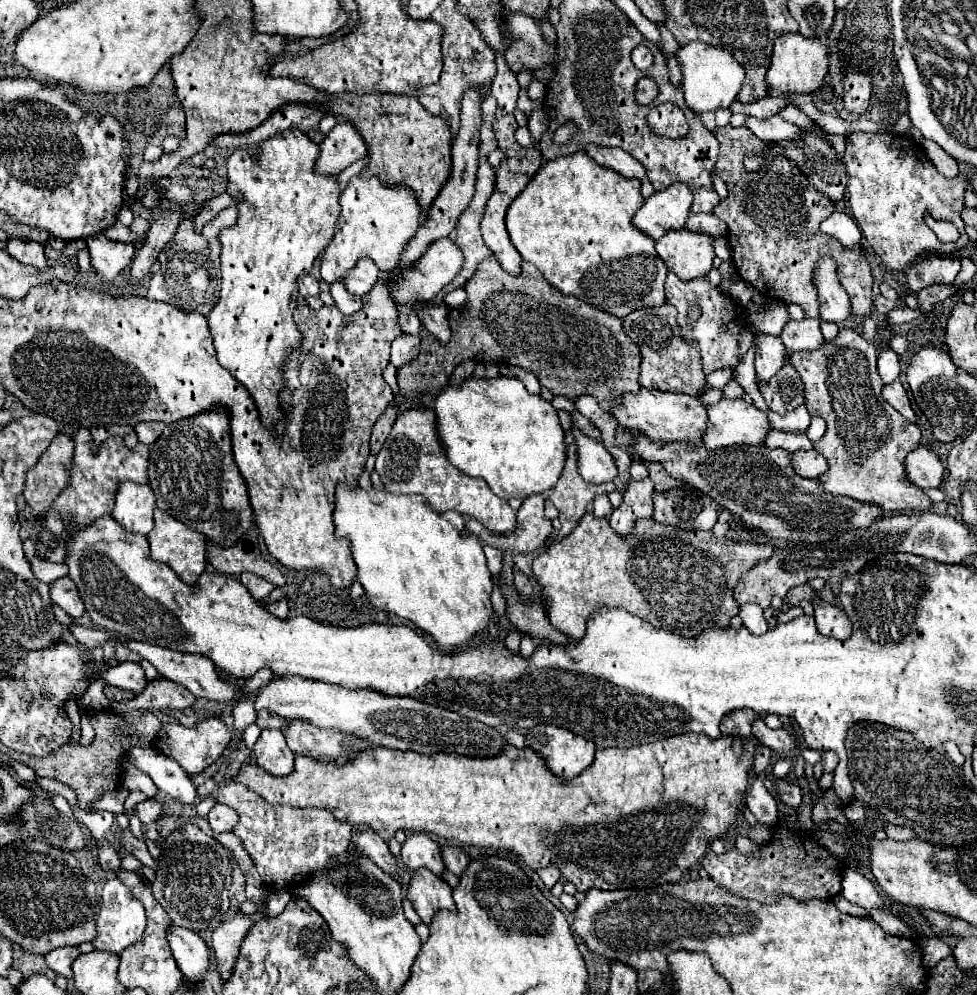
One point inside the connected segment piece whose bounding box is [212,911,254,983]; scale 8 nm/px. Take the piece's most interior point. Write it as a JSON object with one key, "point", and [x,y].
{"point":[226,940]}

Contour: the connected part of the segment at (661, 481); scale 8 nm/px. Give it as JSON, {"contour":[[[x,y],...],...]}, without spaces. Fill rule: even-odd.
{"contour":[[[646,463],[646,465],[648,465],[650,479],[654,481],[654,489],[656,489],[656,491],[668,491],[668,489],[672,489],[672,487],[682,485],[682,481],[672,479],[672,477],[664,471],[662,465],[658,465],[658,463]]]}

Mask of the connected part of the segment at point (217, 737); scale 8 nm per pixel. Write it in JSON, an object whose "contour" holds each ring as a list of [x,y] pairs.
{"contour":[[[208,717],[208,719],[202,719],[196,727],[184,727],[180,723],[166,721],[162,725],[156,741],[162,743],[164,755],[176,759],[188,775],[194,775],[194,773],[200,773],[202,769],[206,769],[208,765],[212,765],[214,761],[218,761],[222,757],[224,749],[230,743],[230,737],[232,737],[230,729],[226,727],[226,723],[220,717]]]}

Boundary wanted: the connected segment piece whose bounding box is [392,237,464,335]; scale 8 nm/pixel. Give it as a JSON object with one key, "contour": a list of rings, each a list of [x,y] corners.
{"contour":[[[438,239],[436,243],[432,243],[432,247],[428,247],[428,251],[422,255],[420,263],[416,263],[412,269],[404,271],[400,275],[400,279],[396,279],[396,283],[392,283],[392,295],[396,299],[396,303],[400,305],[400,315],[398,315],[398,323],[400,329],[404,333],[410,335],[418,335],[420,333],[420,319],[416,315],[416,301],[432,301],[462,269],[464,263],[464,255],[462,251],[456,247],[456,243],[452,239]]]}

